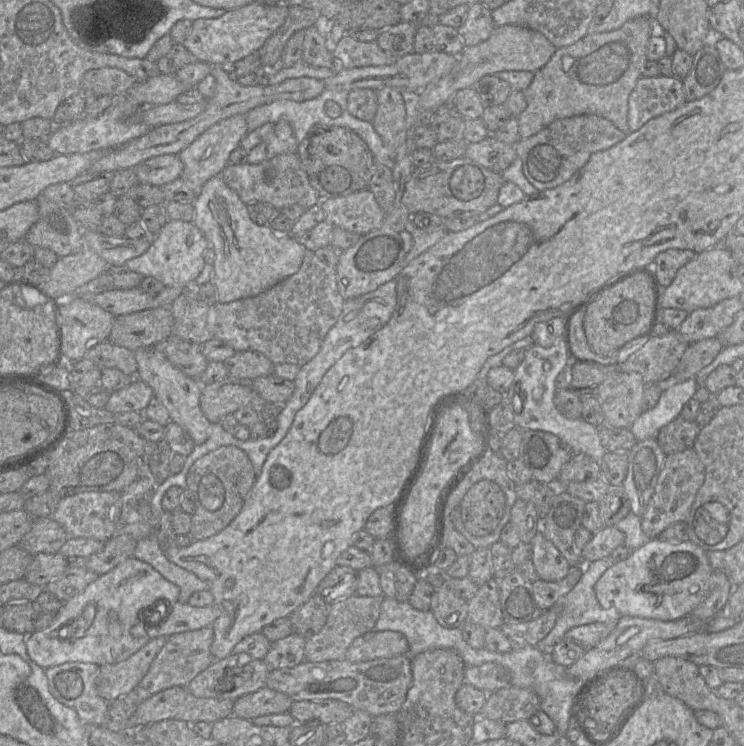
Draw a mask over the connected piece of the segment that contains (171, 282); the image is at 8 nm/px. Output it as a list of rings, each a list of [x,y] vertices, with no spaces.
[[[169,220],[151,239],[149,249],[142,255],[128,260],[125,265],[144,277],[154,277],[166,287],[193,287],[204,268],[204,251],[208,242],[192,222]]]

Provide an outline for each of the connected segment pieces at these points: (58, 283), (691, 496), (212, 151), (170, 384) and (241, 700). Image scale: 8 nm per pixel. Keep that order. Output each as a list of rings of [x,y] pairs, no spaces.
[[[84,248],[81,252],[59,257],[55,265],[50,269],[47,280],[36,286],[34,290],[44,299],[60,302],[78,294],[79,289],[89,281],[103,273],[109,265],[95,252]]]
[[[693,447],[666,455],[653,496],[641,517],[641,528],[645,535],[654,539],[669,526],[685,522],[704,479],[705,467]]]
[[[241,114],[221,120],[208,128],[178,154],[183,163],[183,171],[180,178],[198,194],[209,179],[221,174],[229,163],[231,152],[240,146],[240,141],[247,133],[246,119]]]
[[[142,348],[135,352],[138,378],[147,383],[161,403],[166,407],[170,420],[181,426],[192,438],[195,445],[206,442],[210,436],[211,424],[200,408],[202,385],[197,379],[191,378],[170,363],[155,348]]]
[[[265,686],[236,699],[233,714],[251,721],[259,716],[289,712],[293,702],[286,694]]]

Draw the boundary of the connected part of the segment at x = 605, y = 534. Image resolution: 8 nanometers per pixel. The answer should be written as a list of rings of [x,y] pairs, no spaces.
[[[604,526],[592,534],[591,539],[580,552],[583,563],[590,563],[610,557],[611,553],[625,542],[625,535],[616,527]]]

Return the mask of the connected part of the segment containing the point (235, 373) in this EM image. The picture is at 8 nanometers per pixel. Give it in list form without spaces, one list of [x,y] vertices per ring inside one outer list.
[[[256,351],[237,352],[223,363],[228,369],[228,377],[250,380],[273,374],[275,366],[264,354]]]

